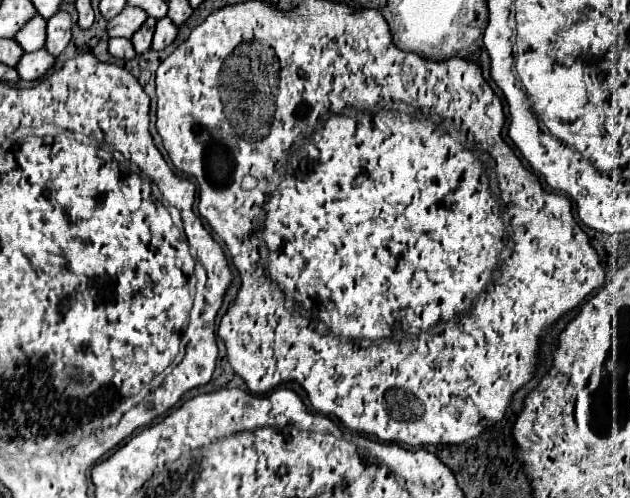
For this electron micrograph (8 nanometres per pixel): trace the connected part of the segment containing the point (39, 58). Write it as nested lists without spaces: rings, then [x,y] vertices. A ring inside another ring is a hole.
[[[41,48],[37,52],[29,52],[27,56],[23,56],[17,64],[17,72],[19,72],[21,80],[37,80],[55,66],[55,60],[57,58],[53,58],[51,52]]]

